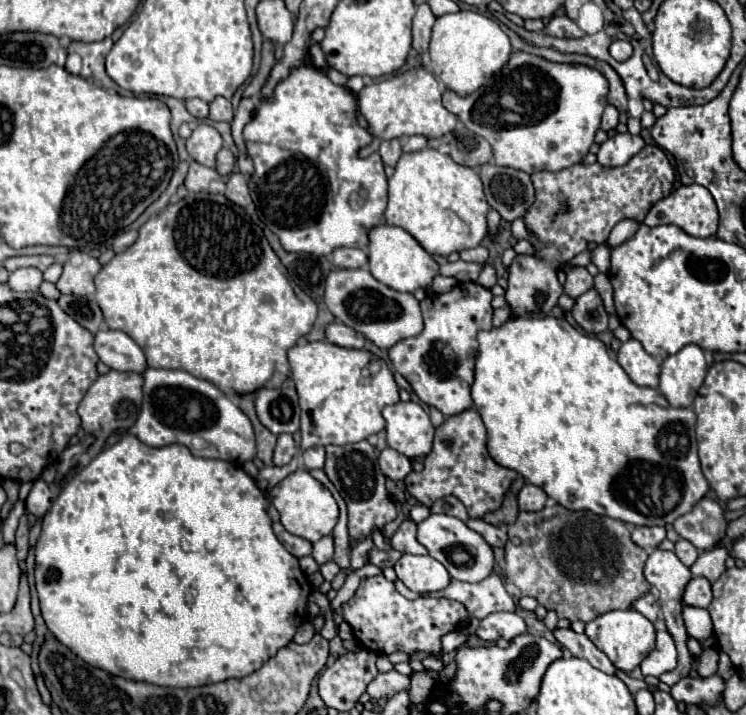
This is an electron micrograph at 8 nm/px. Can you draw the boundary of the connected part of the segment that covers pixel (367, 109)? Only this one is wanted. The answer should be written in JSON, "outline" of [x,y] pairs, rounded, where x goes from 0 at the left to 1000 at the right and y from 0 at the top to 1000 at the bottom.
{"outline":[[[546,98],[513,115],[500,115],[489,120],[481,131],[484,159],[495,173],[495,187],[508,196],[527,196],[538,190],[570,190],[570,193],[591,193],[610,179],[613,162],[594,151],[591,126],[586,109],[570,98]]]}

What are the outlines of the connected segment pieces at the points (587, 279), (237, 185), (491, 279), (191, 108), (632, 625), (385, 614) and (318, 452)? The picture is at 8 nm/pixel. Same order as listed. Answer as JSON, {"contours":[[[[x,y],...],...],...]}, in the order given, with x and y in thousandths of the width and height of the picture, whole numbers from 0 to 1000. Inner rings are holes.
{"contours":[[[[768,375],[765,380],[760,380],[760,392],[757,392],[755,403],[757,403],[760,414],[776,417],[779,411],[784,411],[787,406],[795,403],[795,386],[784,375]]],[[[315,241],[307,246],[304,252],[304,266],[302,274],[315,283],[318,288],[331,288],[336,285],[336,274],[334,274],[334,263],[331,263],[331,249],[323,241]]],[[[650,369],[647,378],[645,378],[645,383],[642,383],[642,389],[639,389],[639,394],[645,400],[650,400],[650,403],[664,400],[666,397],[666,380],[664,380],[664,375],[658,369]]],[[[256,137],[256,140],[248,140],[248,148],[251,148],[251,157],[256,162],[261,162],[264,168],[275,168],[280,162],[280,145],[267,140],[267,137]]],[[[849,850],[819,853],[819,856],[800,862],[798,867],[792,867],[784,876],[784,887],[806,912],[814,915],[814,920],[822,926],[822,931],[835,940],[846,940],[849,934],[854,934],[870,917],[870,912],[878,906],[878,876]]],[[[513,803],[484,811],[476,834],[460,845],[460,864],[471,876],[476,895],[503,912],[503,915],[524,915],[524,912],[591,912],[591,890],[597,884],[607,884],[618,878],[618,870],[629,864],[629,856],[613,839],[562,834],[559,839],[540,836],[529,817],[516,811]]],[[[433,624],[412,627],[412,629],[406,632],[406,646],[409,646],[409,655],[412,655],[412,657],[433,655],[433,649],[436,649],[436,627],[433,627]]]]}

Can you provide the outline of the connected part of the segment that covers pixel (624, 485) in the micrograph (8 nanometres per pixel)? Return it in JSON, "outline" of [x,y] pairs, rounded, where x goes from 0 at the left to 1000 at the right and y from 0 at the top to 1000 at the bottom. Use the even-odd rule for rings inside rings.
{"outline":[[[688,445],[680,448],[672,459],[655,464],[642,464],[642,498],[637,506],[637,534],[631,540],[631,557],[637,571],[653,599],[653,629],[658,641],[674,655],[696,660],[706,674],[723,680],[736,697],[763,713],[790,713],[803,722],[816,722],[849,736],[891,736],[905,730],[910,722],[921,719],[950,685],[945,666],[940,663],[937,638],[934,638],[934,613],[929,604],[932,576],[926,571],[902,571],[878,543],[859,543],[843,531],[838,517],[814,495],[814,487],[806,476],[790,467],[779,467],[755,445]],[[763,694],[771,694],[771,702],[763,702]]]}

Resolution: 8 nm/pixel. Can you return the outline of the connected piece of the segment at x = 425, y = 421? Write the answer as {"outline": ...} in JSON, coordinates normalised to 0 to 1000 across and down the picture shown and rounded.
{"outline":[[[535,562],[513,571],[519,590],[519,624],[546,641],[567,641],[578,632],[583,599],[575,579],[556,562]]]}

